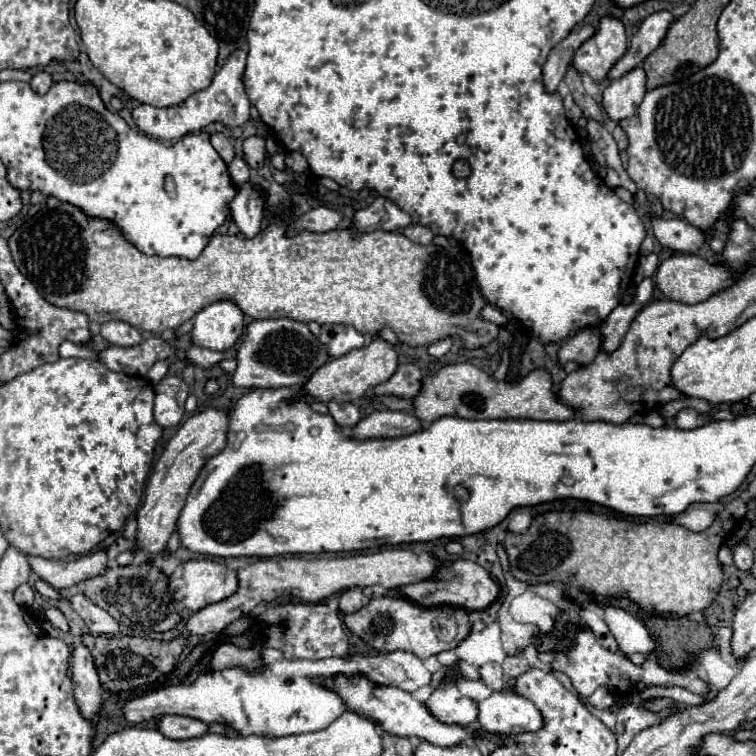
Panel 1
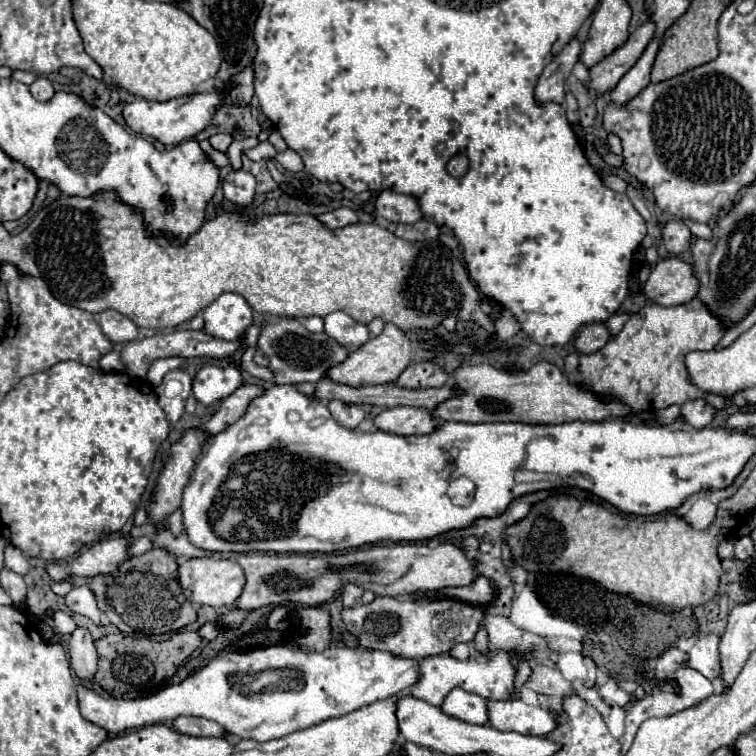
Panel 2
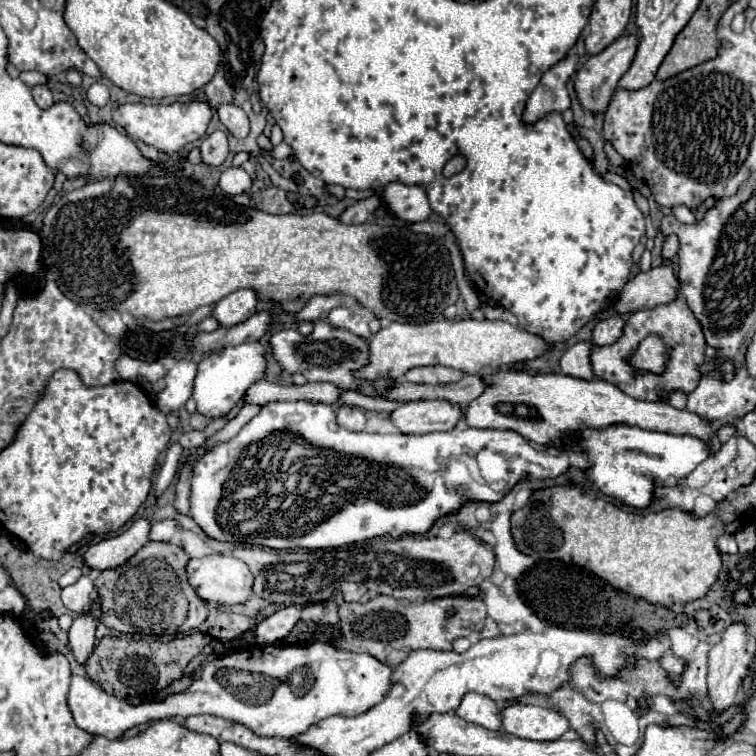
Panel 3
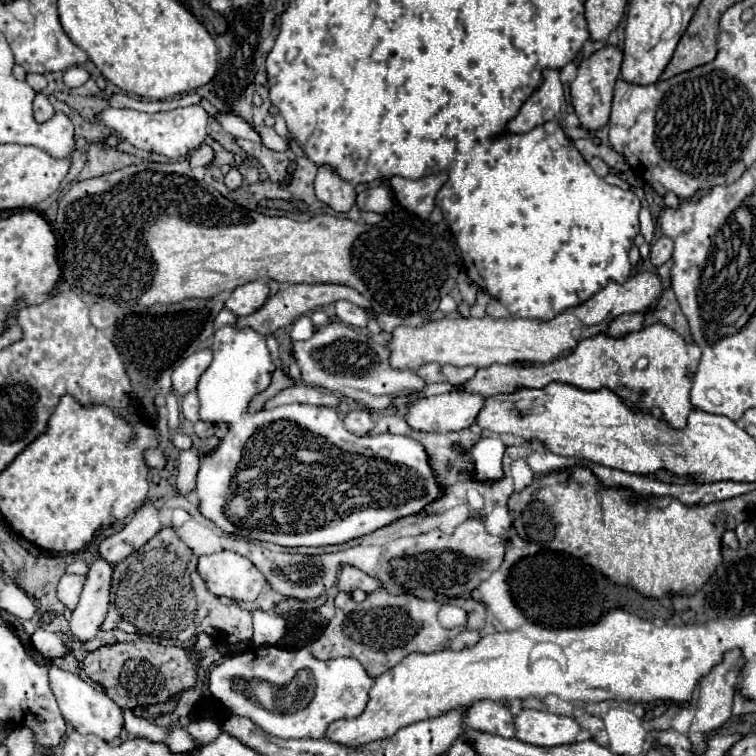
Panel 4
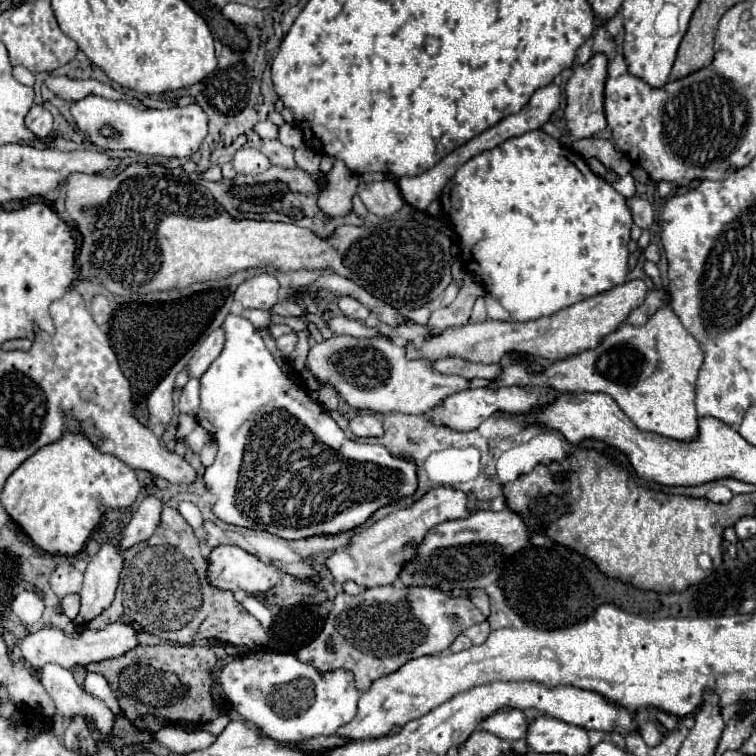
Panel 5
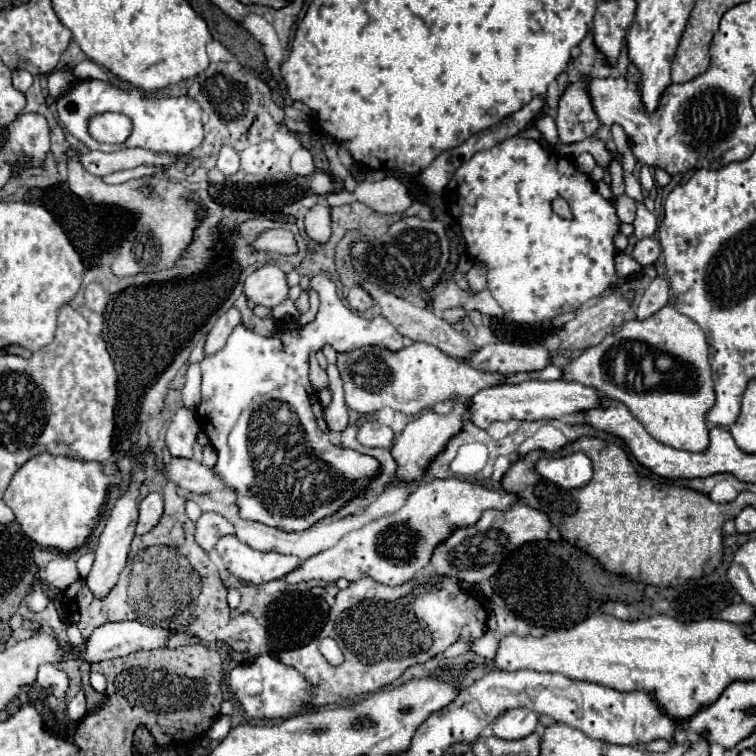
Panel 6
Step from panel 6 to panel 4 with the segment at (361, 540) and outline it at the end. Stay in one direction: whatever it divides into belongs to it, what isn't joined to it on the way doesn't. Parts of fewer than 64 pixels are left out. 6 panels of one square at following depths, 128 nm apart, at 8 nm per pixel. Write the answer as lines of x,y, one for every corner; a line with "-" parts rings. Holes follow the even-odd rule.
342,568
342,570
340,570
340,578
338,578
338,588
340,588
342,592
346,592
346,594
350,594
350,592
356,590
356,588
364,590
366,594
370,594
370,592
374,592
376,588
380,588
380,582
374,580
374,578
370,578
370,576
364,574
364,572
360,572
358,568

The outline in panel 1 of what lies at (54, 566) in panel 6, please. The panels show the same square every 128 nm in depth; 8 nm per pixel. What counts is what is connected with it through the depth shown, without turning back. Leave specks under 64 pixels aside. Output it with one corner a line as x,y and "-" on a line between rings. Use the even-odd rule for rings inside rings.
76,594
70,600
70,604
86,622
92,634
118,634
120,632
120,624
106,610
92,604
84,594

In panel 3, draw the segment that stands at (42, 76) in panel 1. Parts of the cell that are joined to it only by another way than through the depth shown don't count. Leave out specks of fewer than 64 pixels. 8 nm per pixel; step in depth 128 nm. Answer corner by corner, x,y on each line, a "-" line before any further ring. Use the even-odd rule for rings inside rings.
44,84
34,86
34,88
32,88
32,96
34,96
34,102
36,102
40,108
50,108
50,106
54,104
50,88
48,88
48,86
44,86

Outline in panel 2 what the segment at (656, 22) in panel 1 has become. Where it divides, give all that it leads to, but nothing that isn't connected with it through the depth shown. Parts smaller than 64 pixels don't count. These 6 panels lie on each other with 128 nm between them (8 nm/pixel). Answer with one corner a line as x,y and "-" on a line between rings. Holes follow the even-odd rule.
648,20
642,24
636,32
630,34
628,42
620,46
616,52
612,52
608,58
604,58
600,64
590,68
590,82
586,84
588,88
596,90
598,94
604,94
606,90
612,90
618,80
638,62
650,40
654,38
656,24

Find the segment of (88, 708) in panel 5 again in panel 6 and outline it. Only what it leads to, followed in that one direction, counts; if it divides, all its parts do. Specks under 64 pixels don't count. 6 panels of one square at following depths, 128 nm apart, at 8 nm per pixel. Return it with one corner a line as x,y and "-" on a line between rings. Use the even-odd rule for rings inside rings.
44,664
44,666
38,670
36,682
38,682
46,692
50,692
56,700
64,700
68,688
70,688
70,678
68,678
68,674
62,672
62,670
58,670
54,664

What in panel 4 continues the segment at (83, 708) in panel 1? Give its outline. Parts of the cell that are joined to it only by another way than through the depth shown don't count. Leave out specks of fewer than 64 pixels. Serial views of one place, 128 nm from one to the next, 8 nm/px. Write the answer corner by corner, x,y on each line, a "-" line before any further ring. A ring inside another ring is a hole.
98,558
88,572
78,608
72,612
70,618
70,632
76,640
90,642
104,622
110,604
110,580
112,566

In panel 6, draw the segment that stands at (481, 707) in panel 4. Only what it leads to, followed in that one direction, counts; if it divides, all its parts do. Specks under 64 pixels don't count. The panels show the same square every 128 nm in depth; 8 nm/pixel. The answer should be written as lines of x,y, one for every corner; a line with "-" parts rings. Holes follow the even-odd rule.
514,708
504,712
492,724
492,734
504,740
520,740
530,736
538,726
538,714
526,708

